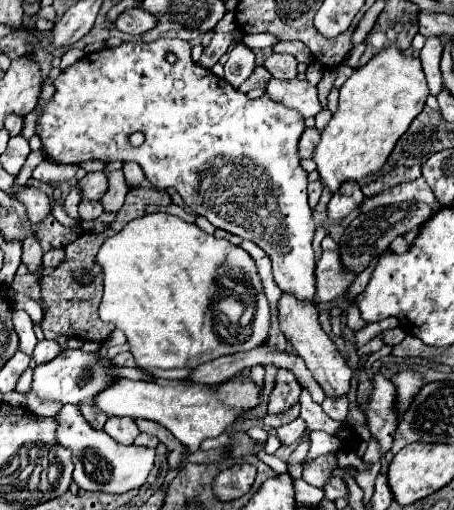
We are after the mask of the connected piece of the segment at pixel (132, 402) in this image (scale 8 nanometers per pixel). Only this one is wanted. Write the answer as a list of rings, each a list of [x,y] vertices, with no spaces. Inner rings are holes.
[[[233,376],[229,382],[223,382],[219,388],[205,386],[159,386],[153,382],[133,382],[127,378],[119,378],[113,386],[105,388],[97,394],[95,404],[107,416],[131,416],[131,418],[147,418],[159,422],[193,454],[203,438],[215,438],[223,434],[231,424],[235,424],[245,412],[263,404],[263,386],[253,382],[249,376]]]

